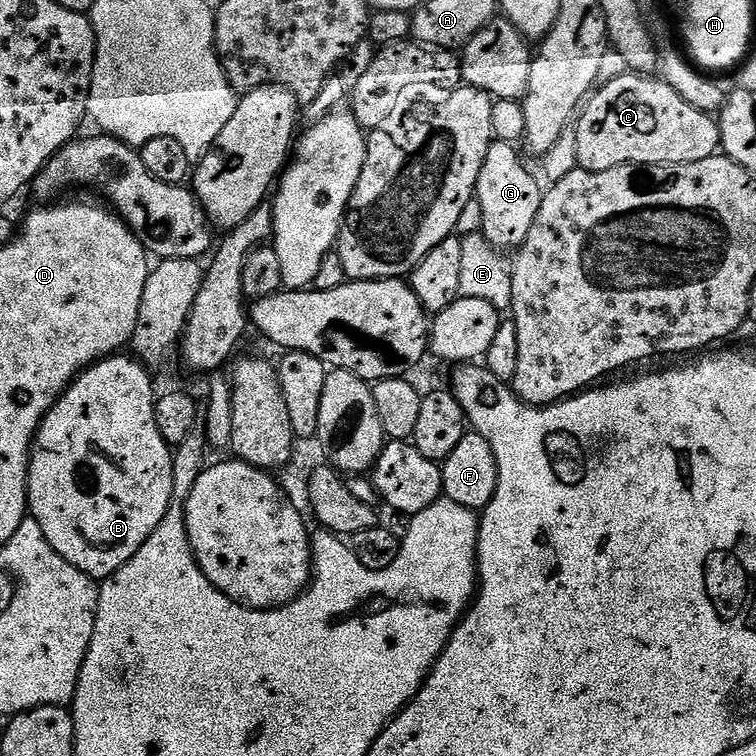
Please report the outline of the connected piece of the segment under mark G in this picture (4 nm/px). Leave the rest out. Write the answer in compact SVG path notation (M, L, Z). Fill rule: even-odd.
M493 139L490 150L486 150L486 162L482 162L482 174L478 174L474 198L482 206L480 232L497 250L520 248L534 226L534 218L538 218L538 206L542 206L544 192L540 188L541 181L532 177L523 159L525 157L517 145Z

